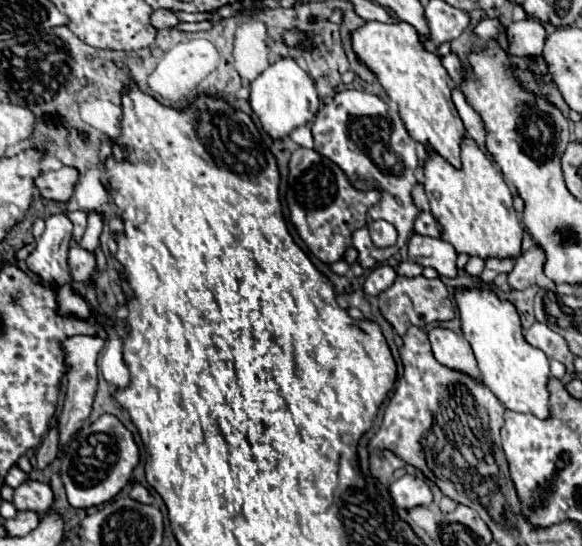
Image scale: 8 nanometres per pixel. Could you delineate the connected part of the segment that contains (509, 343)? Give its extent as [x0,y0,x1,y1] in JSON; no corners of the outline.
[455,290,551,420]

